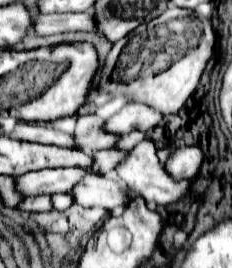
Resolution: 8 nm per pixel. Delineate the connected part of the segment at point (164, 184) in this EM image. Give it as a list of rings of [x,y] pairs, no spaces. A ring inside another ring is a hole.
[[[145,138],[141,144],[137,144],[129,156],[117,166],[117,176],[129,186],[131,192],[135,192],[137,196],[145,198],[147,202],[155,202],[155,204],[173,204],[183,200],[189,192],[195,180],[175,180],[169,172],[165,172],[165,168],[161,168],[157,156],[155,156],[155,144],[151,138]]]

